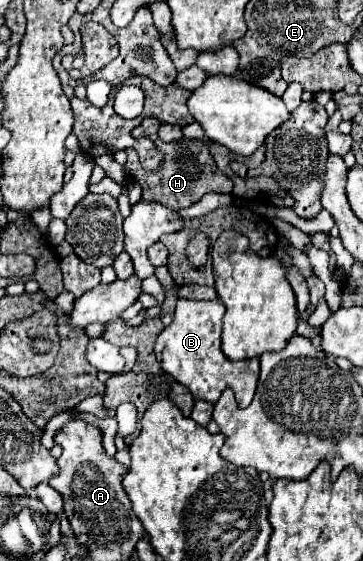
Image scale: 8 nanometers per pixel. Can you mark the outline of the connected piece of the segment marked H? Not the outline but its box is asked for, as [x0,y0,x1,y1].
[124,119,232,209]

